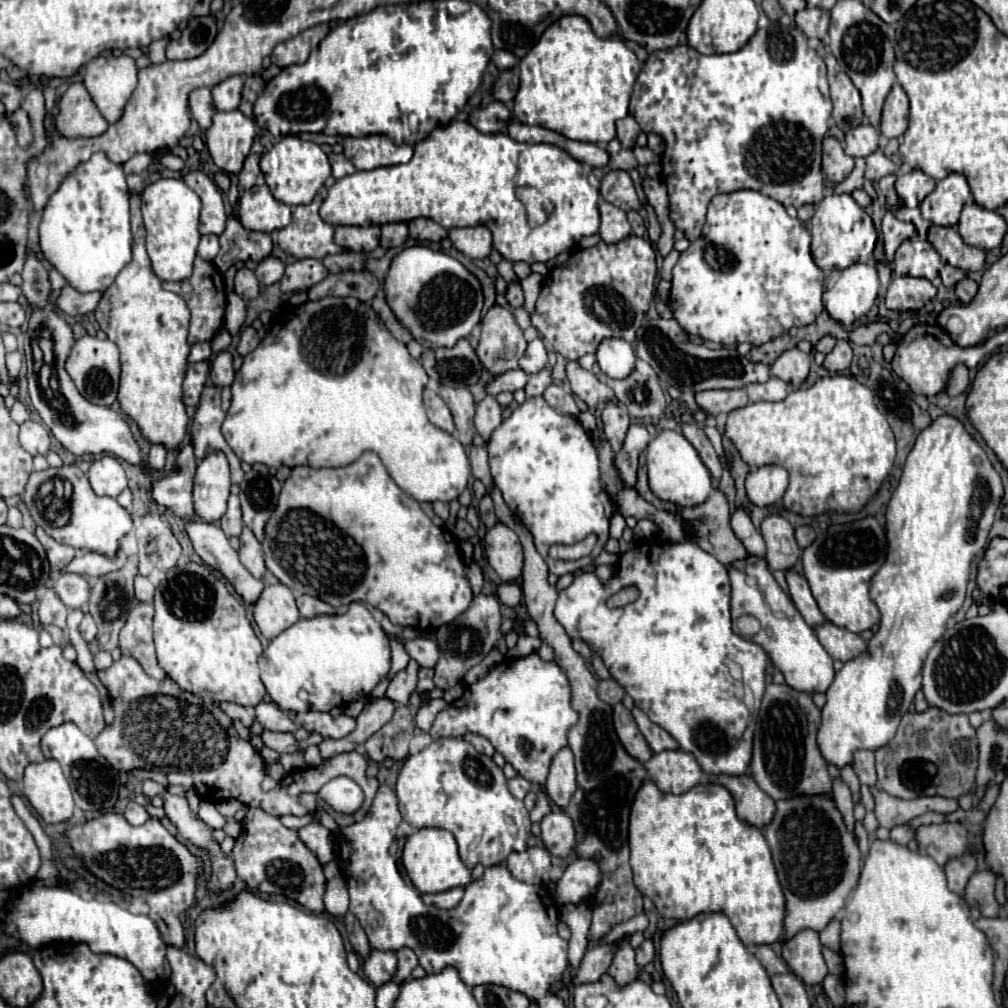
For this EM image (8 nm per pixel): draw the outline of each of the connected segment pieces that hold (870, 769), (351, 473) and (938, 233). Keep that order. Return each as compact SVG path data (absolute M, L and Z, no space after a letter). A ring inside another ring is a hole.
M868 749L854 751L854 761L852 767L860 779L860 783L874 787L876 785L876 769L874 769L874 753Z
M366 451L360 455L360 459L356 459L354 463L346 465L346 467L336 467L336 469L314 469L310 466L296 466L292 469L290 477L284 481L282 491L280 491L280 499L276 505L276 511L272 511L272 517L268 519L266 527L264 527L264 541L262 541L262 553L264 553L264 561L266 561L266 569L280 581L284 583L288 589L292 591L300 591L312 597L318 597L326 603L330 603L332 607L340 607L340 605L348 605L354 601L364 601L376 609L380 609L394 625L402 625L402 627L420 627L420 629L430 629L430 627L440 627L444 623L450 623L452 619L456 619L460 613L464 613L472 601L472 591L468 585L468 579L464 577L464 563L460 559L458 553L458 543L456 539L450 535L450 531L446 533L446 529L436 527L430 517L420 509L420 503L404 493L394 479L388 475L386 467L382 465L380 457ZM334 531L340 531L342 537L336 537Z
M930 225L928 241L936 247L944 263L958 267L962 271L980 271L986 263L986 253L978 247L966 245L956 227L936 227Z

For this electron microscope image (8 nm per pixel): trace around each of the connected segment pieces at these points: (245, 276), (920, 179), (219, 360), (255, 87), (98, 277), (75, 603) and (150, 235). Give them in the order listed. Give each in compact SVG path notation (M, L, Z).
M246 267L238 269L236 277L234 277L234 291L244 299L244 301L250 301L254 297L258 297L258 291L260 291L260 285L254 277L254 273Z
M920 169L900 173L898 181L896 181L896 191L898 191L904 207L918 207L918 203L926 195L930 195L934 191L934 187L936 187L936 181L930 175L922 173Z
M222 351L212 361L210 379L216 387L226 387L234 383L234 369L232 369L232 355L228 351Z
M248 75L244 81L244 91L242 91L242 103L240 103L240 111L244 115L252 115L252 105L258 99L258 95L264 91L264 79L260 75Z
M94 153L88 161L80 163L74 171L70 171L56 193L50 195L42 221L38 227L40 233L40 249L44 259L52 263L52 267L66 279L70 287L78 293L104 293L116 279L116 275L132 261L132 231L130 231L130 213L128 213L128 185L122 165L112 163L104 153Z
M60 573L58 577L52 575L50 583L66 607L80 609L86 605L90 597L90 585L80 575L74 575L74 573Z
M158 179L142 191L142 217L144 217L144 227L146 227L146 251L152 261L152 271L162 281L184 281L192 275L192 263L196 257L198 241L200 241L200 239L196 239L196 235L200 235L198 215L200 215L200 199L182 179Z

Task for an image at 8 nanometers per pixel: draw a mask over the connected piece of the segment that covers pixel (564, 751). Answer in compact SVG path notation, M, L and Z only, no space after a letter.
M568 745L562 747L550 765L550 773L546 779L546 795L560 807L566 807L576 791L576 771L574 771L574 759L572 751L568 751Z

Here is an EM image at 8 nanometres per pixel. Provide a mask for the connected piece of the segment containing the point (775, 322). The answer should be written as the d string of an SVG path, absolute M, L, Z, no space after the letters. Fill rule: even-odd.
M734 191L728 195L716 195L710 205L708 205L708 217L706 217L706 225L702 229L702 235L684 251L680 253L678 263L674 265L672 271L672 291L670 291L670 309L674 319L680 323L680 327L690 333L690 335L700 335L706 341L714 341L714 343L724 343L724 345L738 345L738 343L754 343L754 345L762 345L778 335L782 335L784 331L788 331L790 327L804 327L816 321L816 317L824 311L822 305L822 285L824 285L824 271L814 263L812 253L810 253L810 233L800 225L798 219L792 219L784 205L774 201L772 197L762 195L758 191Z

